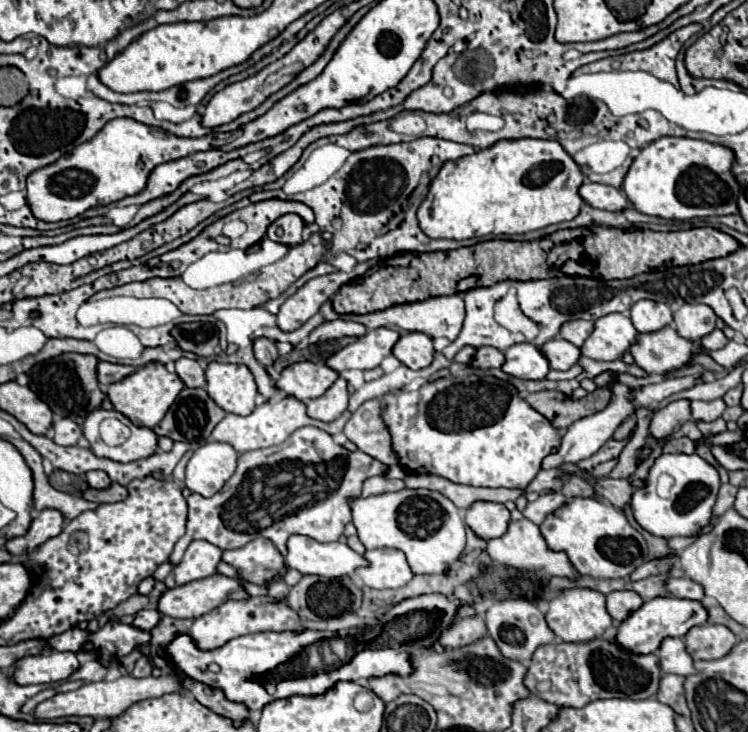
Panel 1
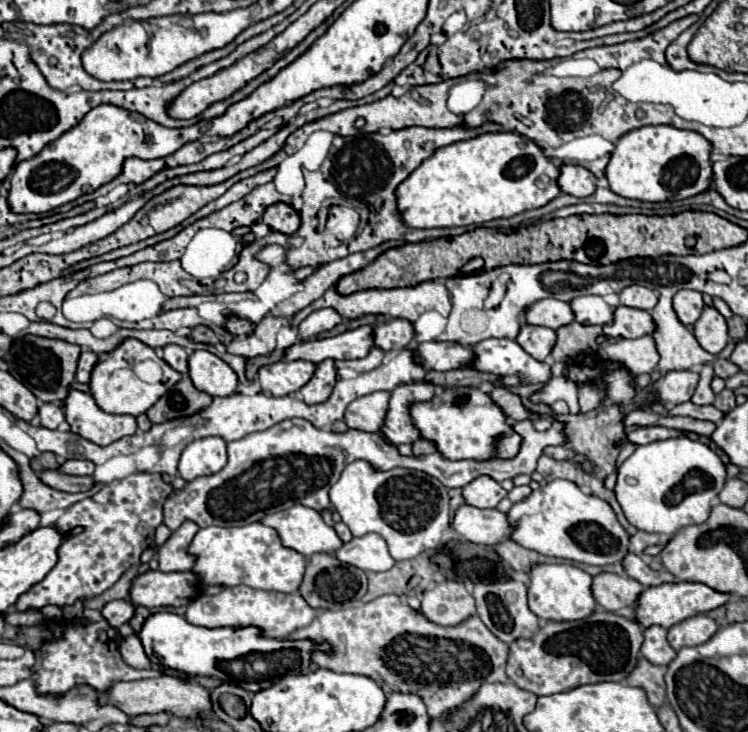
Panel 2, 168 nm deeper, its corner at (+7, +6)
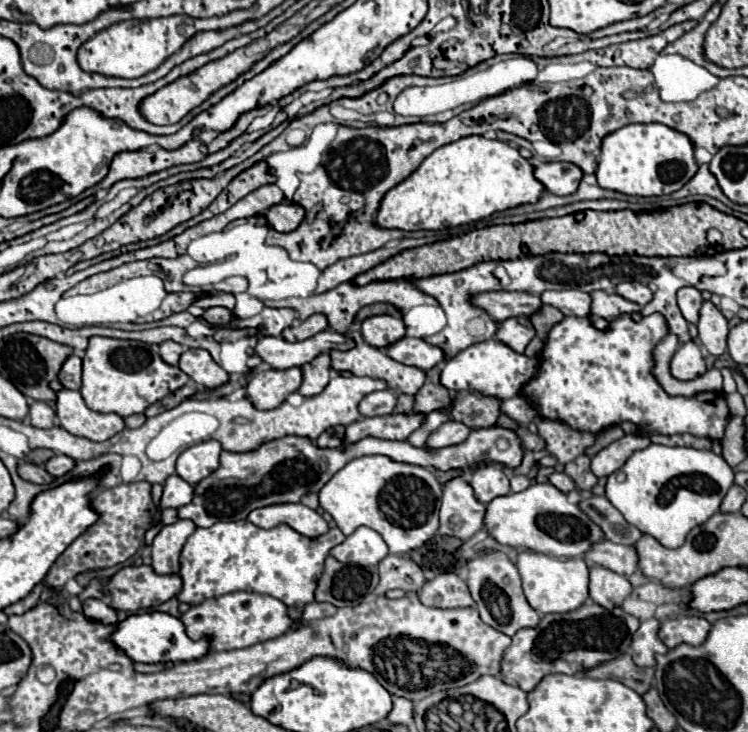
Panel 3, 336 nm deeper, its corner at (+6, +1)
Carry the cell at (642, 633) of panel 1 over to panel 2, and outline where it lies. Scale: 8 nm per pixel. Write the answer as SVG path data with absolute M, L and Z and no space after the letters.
M690 582L662 584L662 586L648 588L638 596L634 620L642 628L648 628L648 626L654 626L654 624L664 626L664 628L672 628L674 624L678 624L686 618L692 618L692 616L698 616L698 614L704 614L708 610L714 610L714 608L722 606L726 600L728 600L728 594L720 594L720 592L716 592L716 590L712 590L704 584L690 584Z

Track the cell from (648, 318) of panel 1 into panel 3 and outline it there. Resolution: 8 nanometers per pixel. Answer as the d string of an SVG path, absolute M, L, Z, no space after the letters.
M625 281L625 283L619 283L617 289L615 289L621 297L637 303L637 305L647 305L649 299L653 299L653 293L647 285L643 283L637 283L637 281Z

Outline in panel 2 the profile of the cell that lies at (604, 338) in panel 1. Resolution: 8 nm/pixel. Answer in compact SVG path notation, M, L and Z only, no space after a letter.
M584 296L570 302L576 322L582 326L604 326L614 324L614 310L616 306L604 302L600 296Z

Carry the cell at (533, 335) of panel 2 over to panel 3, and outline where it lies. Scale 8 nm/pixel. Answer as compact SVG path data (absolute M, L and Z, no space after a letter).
M509 317L499 323L497 339L517 353L523 353L527 343L535 337L533 325L525 317Z

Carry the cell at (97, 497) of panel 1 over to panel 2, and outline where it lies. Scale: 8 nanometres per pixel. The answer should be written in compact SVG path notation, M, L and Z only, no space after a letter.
M44 470L40 478L44 484L64 492L86 492L96 484L94 476L70 476L60 470Z

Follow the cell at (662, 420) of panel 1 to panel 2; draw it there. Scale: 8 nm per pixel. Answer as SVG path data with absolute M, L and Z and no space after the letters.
M668 372L656 382L658 396L662 404L684 404L692 398L698 384L698 374L694 372Z

